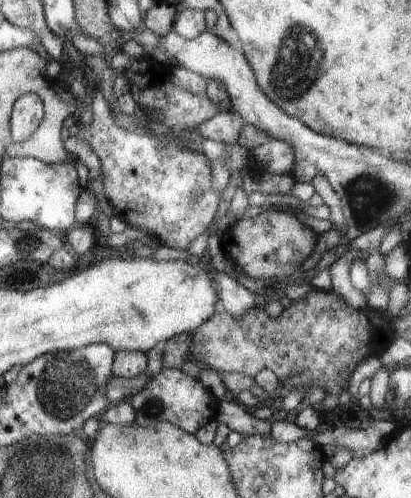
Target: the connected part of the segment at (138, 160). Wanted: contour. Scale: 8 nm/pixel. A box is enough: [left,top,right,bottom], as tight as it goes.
[77,91,220,250]

